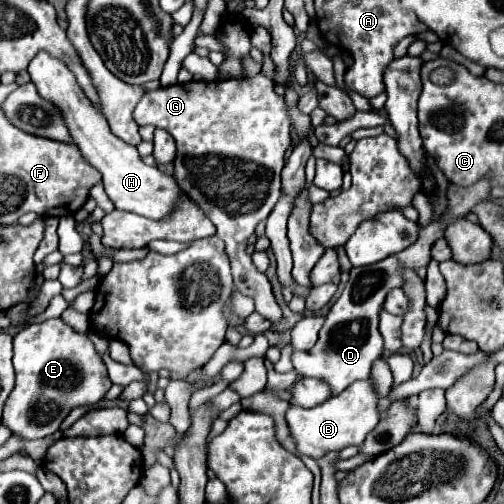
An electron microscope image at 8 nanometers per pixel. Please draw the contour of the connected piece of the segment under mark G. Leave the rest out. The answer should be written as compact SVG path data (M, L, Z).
M258 74L252 78L160 86L140 98L134 120L140 126L162 128L174 138L178 148L174 178L178 186L202 208L224 240L236 290L240 294L250 292L244 296L256 302L256 312L276 326L282 320L282 310L274 300L268 278L254 268L246 254L246 240L254 234L258 222L268 218L280 198L280 172L290 146L292 120L288 104L274 92L274 82Z

